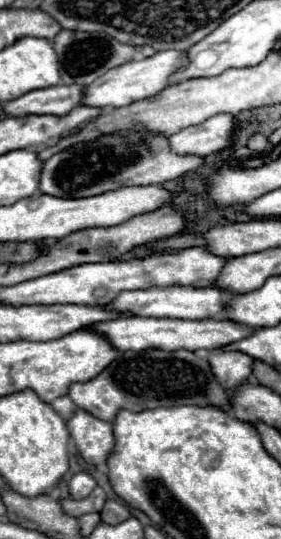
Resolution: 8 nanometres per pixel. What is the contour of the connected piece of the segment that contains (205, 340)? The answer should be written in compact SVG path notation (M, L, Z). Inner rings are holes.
M117 317L115 321L101 321L99 325L91 325L95 333L103 333L117 351L143 351L143 349L217 349L227 343L239 341L251 335L249 327L227 319L201 319L201 321L183 321L183 319L151 319L151 317Z

